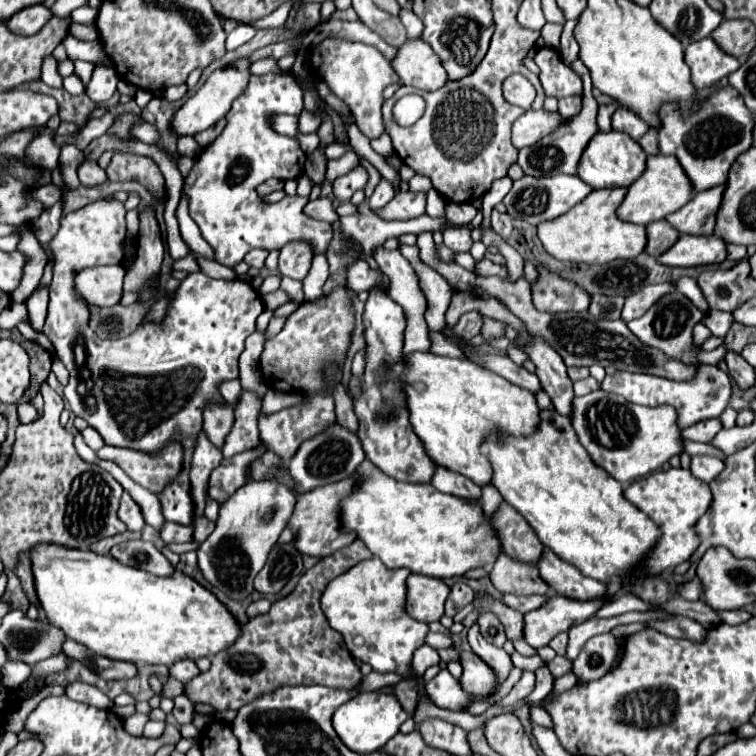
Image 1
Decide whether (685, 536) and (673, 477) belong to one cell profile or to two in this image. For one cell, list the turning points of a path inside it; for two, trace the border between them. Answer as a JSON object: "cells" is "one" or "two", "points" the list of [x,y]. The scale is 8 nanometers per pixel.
{"cells":"one","points":[[673,515],[662,501]]}

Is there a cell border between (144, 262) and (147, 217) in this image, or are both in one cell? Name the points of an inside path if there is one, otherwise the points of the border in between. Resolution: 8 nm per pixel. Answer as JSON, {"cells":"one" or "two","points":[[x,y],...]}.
{"cells":"one","points":[[149,240]]}

